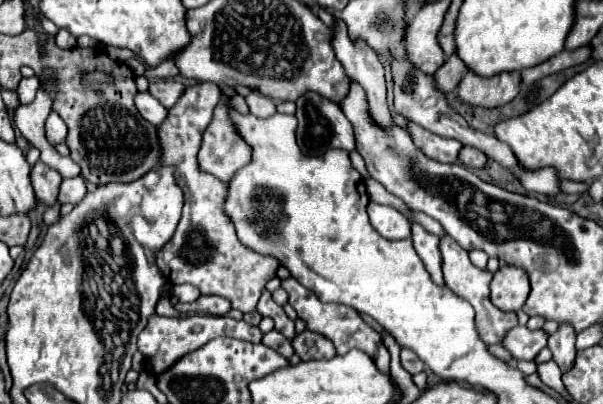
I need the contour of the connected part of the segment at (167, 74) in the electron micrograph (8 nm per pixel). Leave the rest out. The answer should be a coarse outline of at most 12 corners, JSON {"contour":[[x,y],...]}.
{"contour":[[172,61],[160,63],[160,67],[146,71],[148,77],[172,79],[178,69]]}

